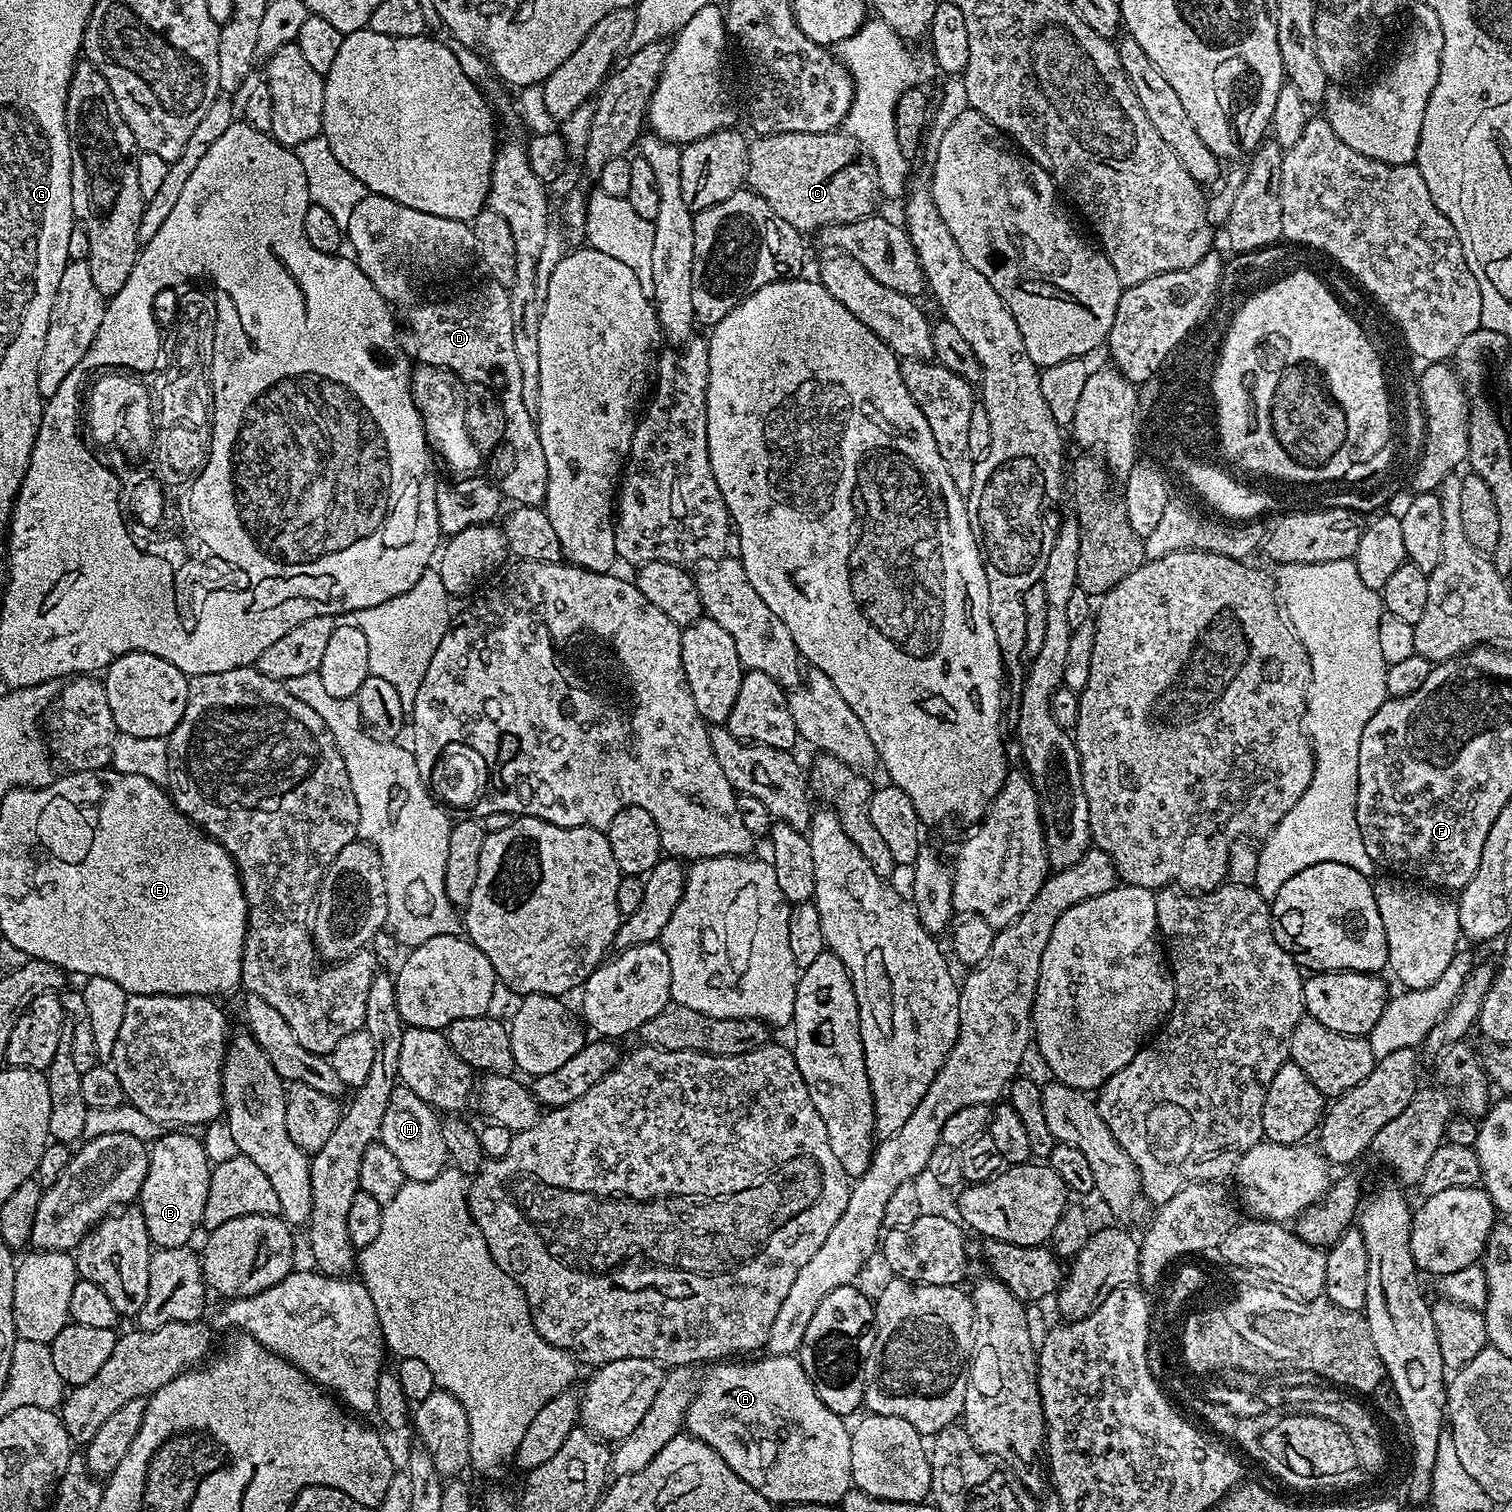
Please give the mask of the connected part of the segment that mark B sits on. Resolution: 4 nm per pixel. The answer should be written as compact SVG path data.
M168 1130L151 1145L148 1173L138 1197L146 1230L157 1249L182 1248L204 1222L206 1196L210 1190L212 1168L206 1158L203 1139L187 1136L184 1130Z

